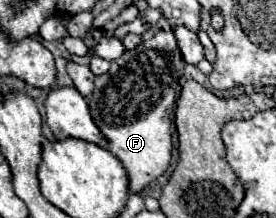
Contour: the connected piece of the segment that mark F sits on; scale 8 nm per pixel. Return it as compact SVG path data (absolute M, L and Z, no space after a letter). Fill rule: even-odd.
M161 30L153 38L145 40L133 50L125 50L121 58L113 60L111 70L95 78L95 90L89 98L89 110L93 122L101 130L103 138L109 142L109 150L121 160L129 174L129 192L141 194L155 178L159 178L173 156L173 138L171 138L171 120L169 112L177 100L179 78L183 76L183 58L177 48L175 36L171 30Z

